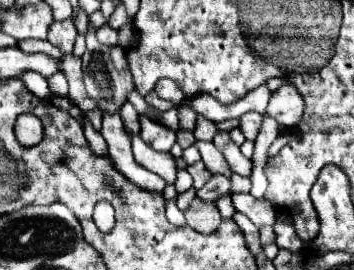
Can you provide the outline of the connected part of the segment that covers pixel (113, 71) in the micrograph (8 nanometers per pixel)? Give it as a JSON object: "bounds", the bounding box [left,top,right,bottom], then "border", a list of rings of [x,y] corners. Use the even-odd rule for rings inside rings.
{"bounds":[82,28,134,114],"border":[[[90,28],[86,34],[86,52],[82,56],[82,64],[84,64],[84,84],[86,84],[86,92],[88,96],[98,104],[100,112],[106,114],[114,114],[120,112],[120,108],[126,104],[128,94],[134,90],[134,82],[132,82],[132,72],[126,70],[128,62],[126,62],[126,52],[118,46],[104,46],[96,40],[96,30]]]}

